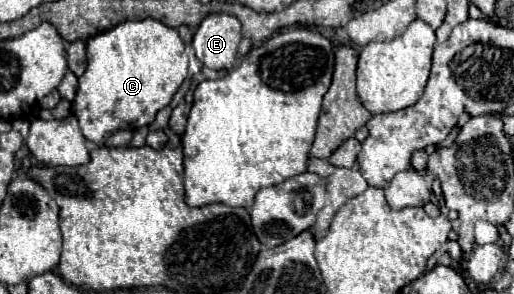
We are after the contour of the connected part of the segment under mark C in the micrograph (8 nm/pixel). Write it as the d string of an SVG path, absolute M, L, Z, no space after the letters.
M155 19L125 21L107 33L95 35L87 43L87 61L89 61L87 71L79 77L79 89L73 101L73 109L85 139L89 139L95 145L103 145L115 131L125 129L135 131L139 127L151 125L157 111L161 111L171 103L175 91L187 79L187 67L189 67L189 59L185 55L185 43L179 37L179 33L171 27L161 25Z

